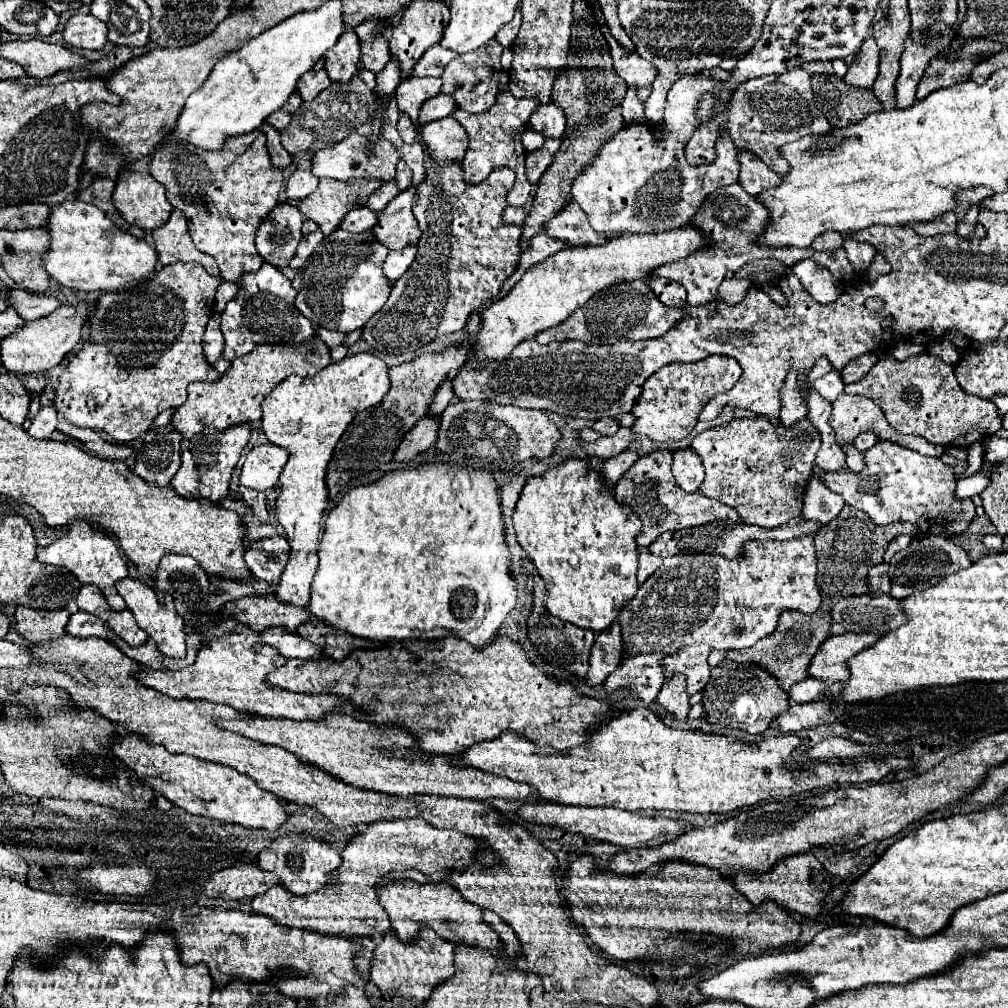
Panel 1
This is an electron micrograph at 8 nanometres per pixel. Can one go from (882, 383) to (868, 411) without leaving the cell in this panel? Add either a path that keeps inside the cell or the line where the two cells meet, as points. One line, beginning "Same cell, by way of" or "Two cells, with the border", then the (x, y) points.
Two cells, with the border (844, 391), (846, 394), (865, 396), (872, 400), (872, 402), (875, 402), (882, 409), (886, 420), (900, 434), (921, 436), (930, 444), (940, 446)

